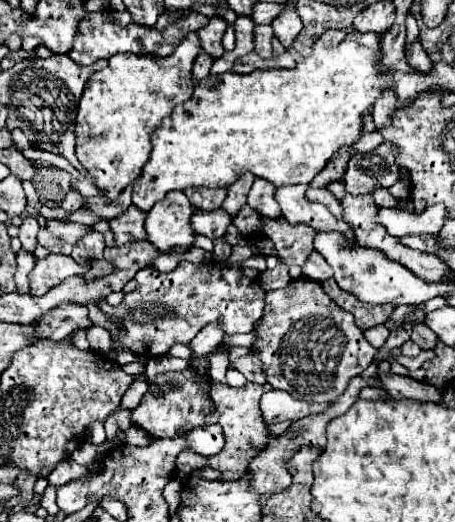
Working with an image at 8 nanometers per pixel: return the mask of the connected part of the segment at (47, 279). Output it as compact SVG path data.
M49 254L43 260L37 260L35 268L29 274L29 282L31 282L31 294L33 296L41 296L45 294L49 288L61 284L65 278L71 276L83 276L85 274L85 266L77 264L75 260L71 260L69 256L61 256L61 254Z

